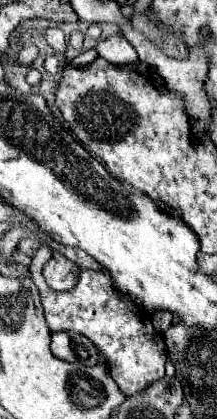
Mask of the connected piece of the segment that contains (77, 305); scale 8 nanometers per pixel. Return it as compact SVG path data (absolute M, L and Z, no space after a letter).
M43 245L33 255L31 279L39 287L41 303L45 307L45 319L51 331L71 329L89 337L95 347L107 357L107 367L115 383L125 395L139 393L147 383L153 383L165 375L167 347L163 335L155 330L151 315L141 309L129 295L119 293L111 285L111 277L103 271L81 269L77 285L69 291L53 291L43 279L43 265L49 261L49 247Z

